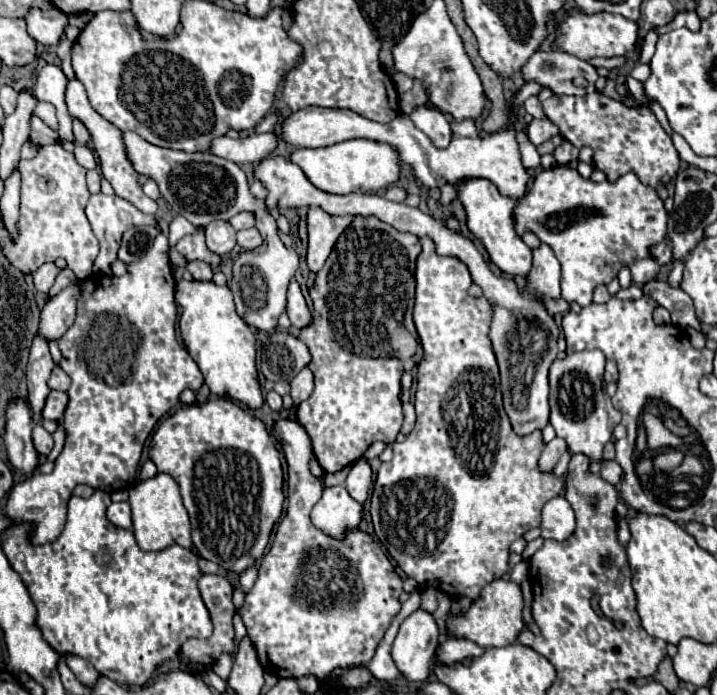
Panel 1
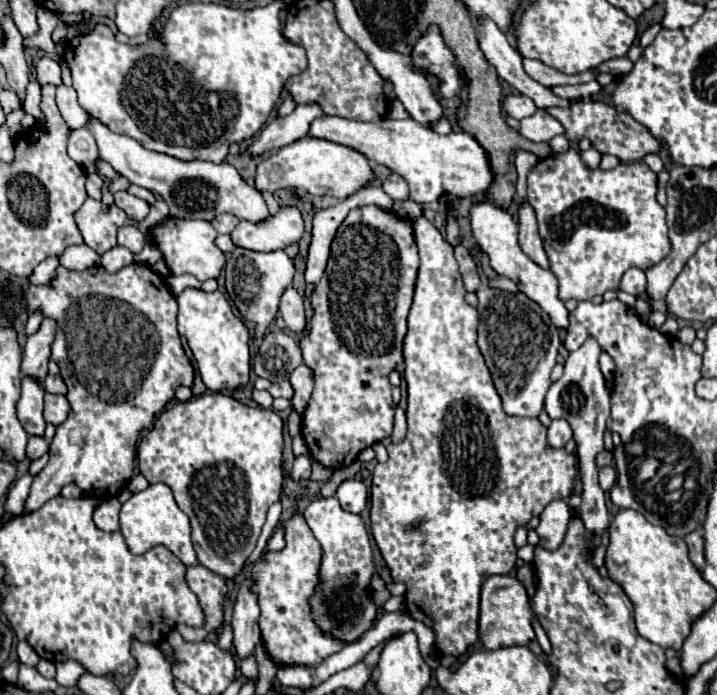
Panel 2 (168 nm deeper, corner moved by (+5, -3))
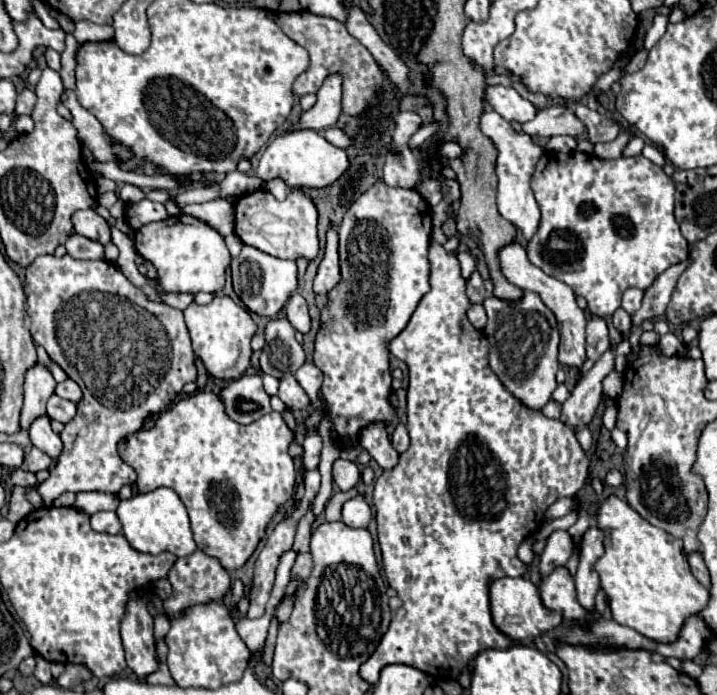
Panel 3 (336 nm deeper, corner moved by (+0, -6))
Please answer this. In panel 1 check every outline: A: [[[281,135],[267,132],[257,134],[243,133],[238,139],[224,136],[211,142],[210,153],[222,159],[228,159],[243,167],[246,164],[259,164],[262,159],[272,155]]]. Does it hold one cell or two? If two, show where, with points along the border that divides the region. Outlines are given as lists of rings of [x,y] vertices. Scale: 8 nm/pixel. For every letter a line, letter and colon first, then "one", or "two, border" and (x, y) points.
A: one

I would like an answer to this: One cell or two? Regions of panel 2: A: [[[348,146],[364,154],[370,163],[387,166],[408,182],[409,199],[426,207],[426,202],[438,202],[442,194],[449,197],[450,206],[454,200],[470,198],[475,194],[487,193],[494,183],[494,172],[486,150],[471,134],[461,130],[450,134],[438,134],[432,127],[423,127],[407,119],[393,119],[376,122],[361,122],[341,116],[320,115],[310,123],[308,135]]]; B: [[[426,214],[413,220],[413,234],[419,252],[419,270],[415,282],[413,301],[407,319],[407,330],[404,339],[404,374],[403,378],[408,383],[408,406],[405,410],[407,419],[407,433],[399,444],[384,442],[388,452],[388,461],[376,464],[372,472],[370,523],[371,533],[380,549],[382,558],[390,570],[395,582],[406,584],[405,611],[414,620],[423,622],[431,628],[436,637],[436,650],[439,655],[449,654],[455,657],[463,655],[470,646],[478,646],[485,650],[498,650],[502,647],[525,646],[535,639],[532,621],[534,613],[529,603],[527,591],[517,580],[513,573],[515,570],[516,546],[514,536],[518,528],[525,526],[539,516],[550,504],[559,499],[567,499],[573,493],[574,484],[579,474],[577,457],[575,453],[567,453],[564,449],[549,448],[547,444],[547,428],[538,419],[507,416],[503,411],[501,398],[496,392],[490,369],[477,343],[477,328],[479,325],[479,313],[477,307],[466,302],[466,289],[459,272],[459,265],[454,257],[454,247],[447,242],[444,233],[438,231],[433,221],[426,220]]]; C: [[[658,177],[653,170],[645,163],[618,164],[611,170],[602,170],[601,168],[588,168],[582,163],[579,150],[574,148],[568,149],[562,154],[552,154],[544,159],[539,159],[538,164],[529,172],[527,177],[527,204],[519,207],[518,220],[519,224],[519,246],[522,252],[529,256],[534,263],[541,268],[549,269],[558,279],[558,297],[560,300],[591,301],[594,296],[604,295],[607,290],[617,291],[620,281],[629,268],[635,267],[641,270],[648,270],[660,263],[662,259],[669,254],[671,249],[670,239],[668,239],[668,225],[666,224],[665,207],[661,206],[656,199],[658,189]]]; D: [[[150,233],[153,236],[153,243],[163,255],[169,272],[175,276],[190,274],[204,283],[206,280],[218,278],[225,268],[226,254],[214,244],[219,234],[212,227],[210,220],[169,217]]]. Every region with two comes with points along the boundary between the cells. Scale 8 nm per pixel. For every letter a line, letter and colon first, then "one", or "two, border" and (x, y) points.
A: one
B: two, border (513, 573), (490, 575), (480, 586), (477, 617), (478, 645)
C: two, border (527, 204), (533, 209), (538, 234), (547, 255), (549, 268)
D: one

